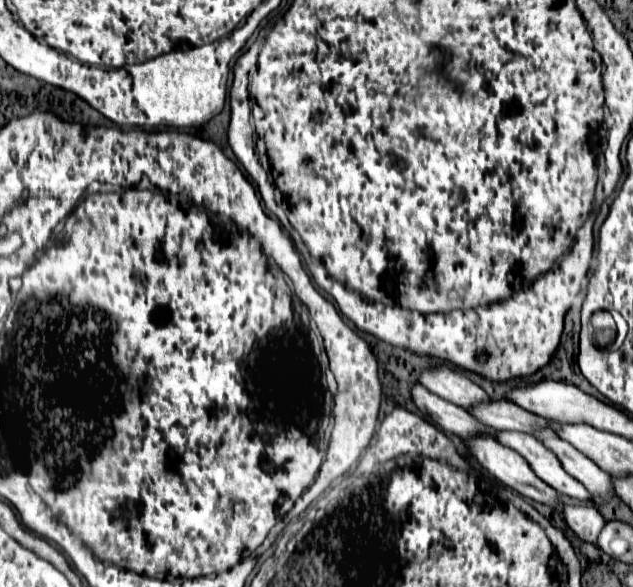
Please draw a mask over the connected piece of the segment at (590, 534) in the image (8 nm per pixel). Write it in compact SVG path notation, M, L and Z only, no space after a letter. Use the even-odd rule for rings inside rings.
M564 503L562 515L568 523L568 527L584 541L596 545L596 537L604 525L604 517L590 505L584 503Z

